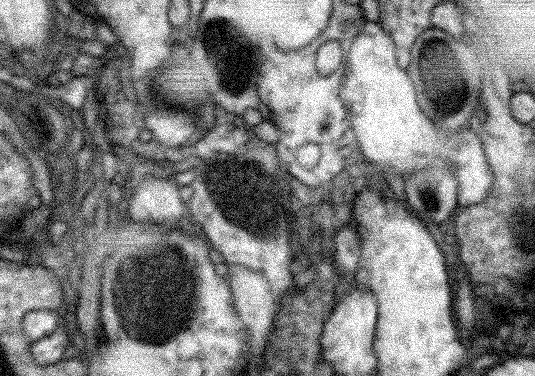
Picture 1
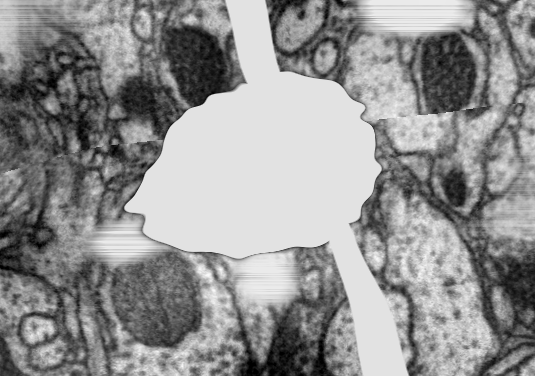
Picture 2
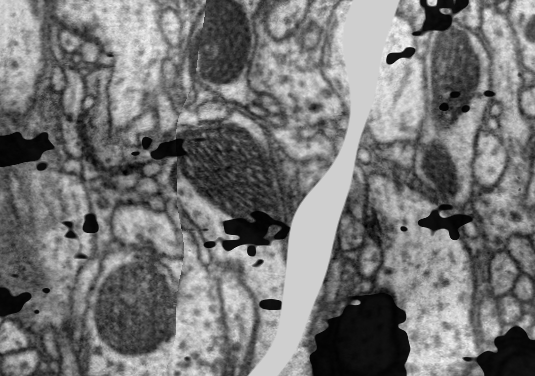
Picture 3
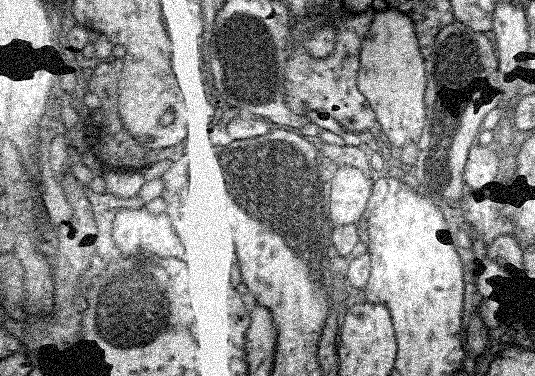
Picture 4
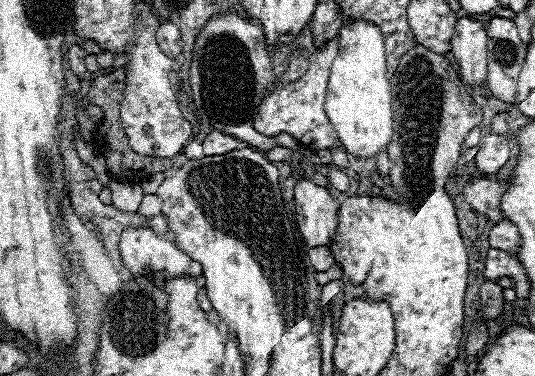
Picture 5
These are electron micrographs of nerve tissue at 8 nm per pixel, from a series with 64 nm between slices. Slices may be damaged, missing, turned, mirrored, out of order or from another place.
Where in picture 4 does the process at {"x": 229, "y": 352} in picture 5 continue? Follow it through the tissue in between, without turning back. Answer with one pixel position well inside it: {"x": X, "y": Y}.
{"x": 262, "y": 336}

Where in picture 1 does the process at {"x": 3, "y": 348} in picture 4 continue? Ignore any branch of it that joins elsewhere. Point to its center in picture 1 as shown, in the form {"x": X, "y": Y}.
{"x": 38, "y": 324}

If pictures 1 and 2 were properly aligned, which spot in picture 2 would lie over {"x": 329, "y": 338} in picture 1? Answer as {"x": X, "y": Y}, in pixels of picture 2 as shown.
{"x": 329, "y": 341}

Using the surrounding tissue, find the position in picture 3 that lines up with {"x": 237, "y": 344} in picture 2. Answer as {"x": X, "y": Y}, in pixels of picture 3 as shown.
{"x": 218, "y": 325}

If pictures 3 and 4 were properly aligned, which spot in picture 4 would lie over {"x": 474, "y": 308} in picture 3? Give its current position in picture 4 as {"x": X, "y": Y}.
{"x": 463, "y": 313}

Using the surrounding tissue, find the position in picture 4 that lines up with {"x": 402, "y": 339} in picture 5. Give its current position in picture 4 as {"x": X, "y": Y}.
{"x": 403, "y": 351}

